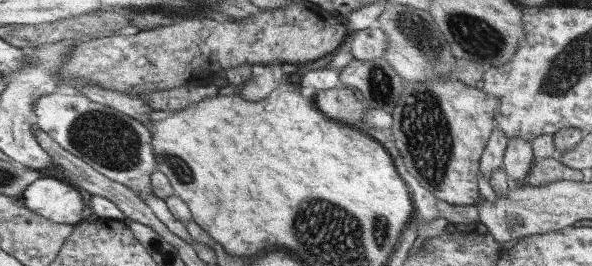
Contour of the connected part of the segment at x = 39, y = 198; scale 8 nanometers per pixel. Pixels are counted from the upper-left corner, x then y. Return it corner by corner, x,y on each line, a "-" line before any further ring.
47,177
35,181
25,193
23,199
27,207
55,223
75,225
85,219
83,197
71,183
63,183
59,179

